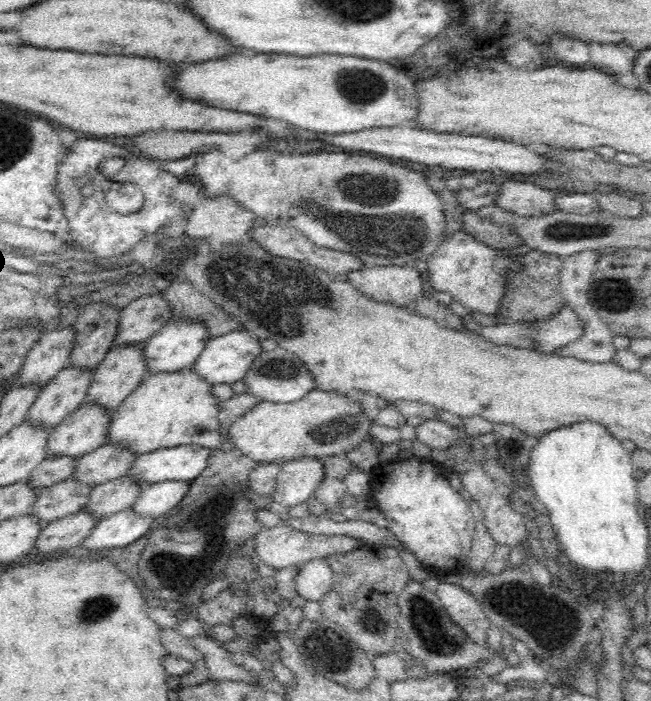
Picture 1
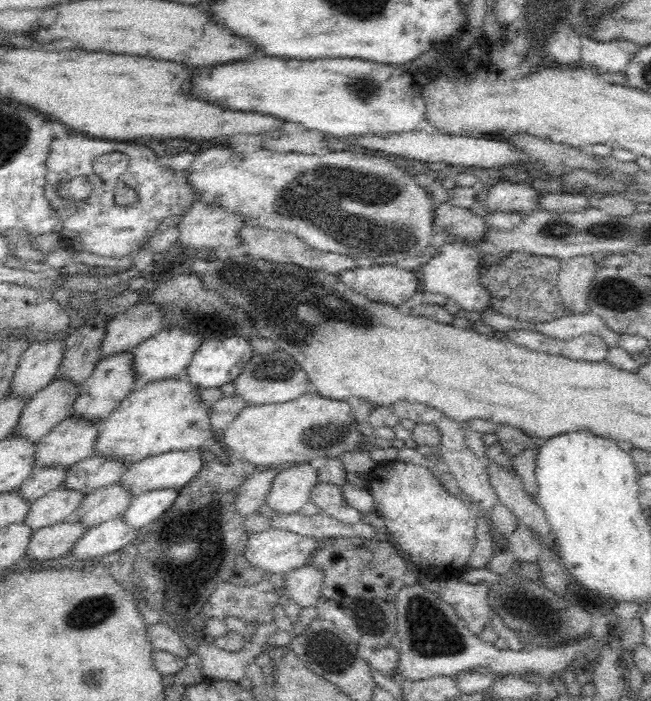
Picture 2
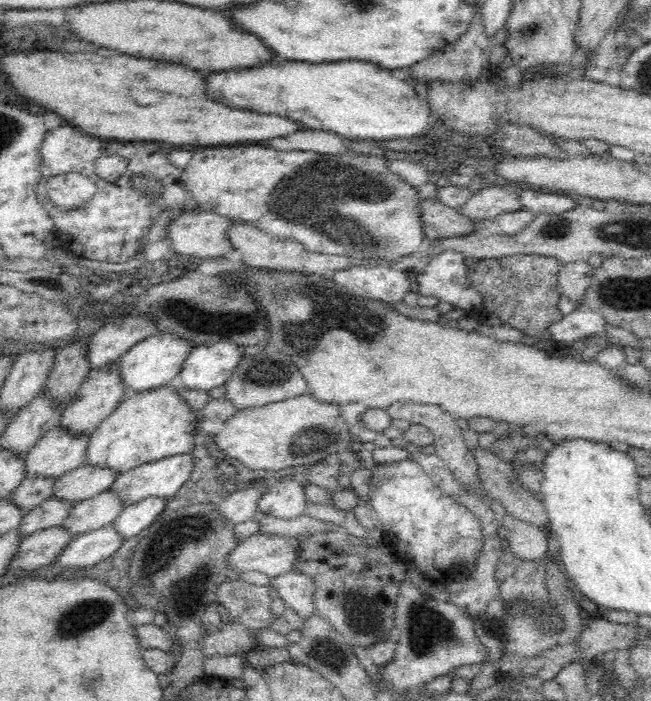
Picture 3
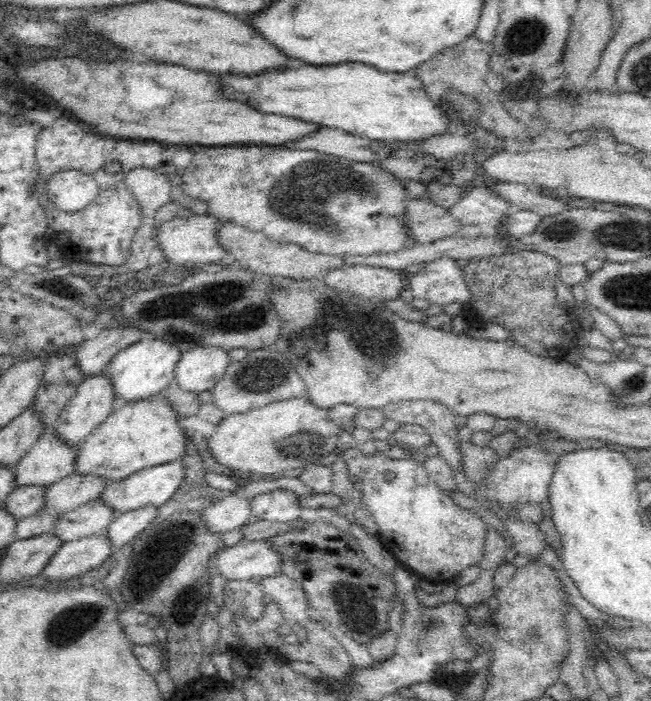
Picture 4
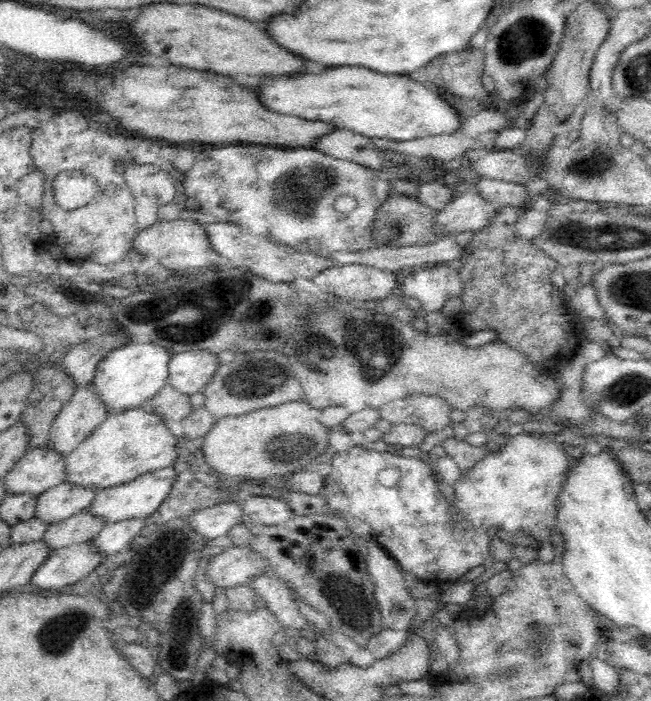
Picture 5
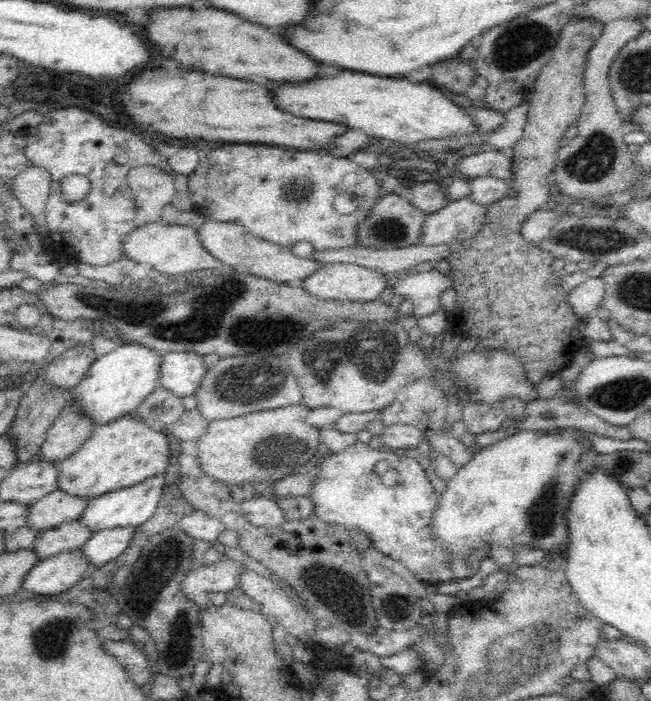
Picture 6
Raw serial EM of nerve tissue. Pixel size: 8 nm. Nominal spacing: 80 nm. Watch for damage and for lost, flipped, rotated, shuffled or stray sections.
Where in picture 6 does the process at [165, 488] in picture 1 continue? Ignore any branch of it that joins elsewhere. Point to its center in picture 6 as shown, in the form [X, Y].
[103, 546]

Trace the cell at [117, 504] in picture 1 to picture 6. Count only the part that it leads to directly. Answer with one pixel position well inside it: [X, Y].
[70, 536]

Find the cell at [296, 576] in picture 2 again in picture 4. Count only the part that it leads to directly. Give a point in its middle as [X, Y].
[286, 593]

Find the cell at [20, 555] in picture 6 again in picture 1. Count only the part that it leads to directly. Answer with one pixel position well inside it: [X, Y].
[56, 539]

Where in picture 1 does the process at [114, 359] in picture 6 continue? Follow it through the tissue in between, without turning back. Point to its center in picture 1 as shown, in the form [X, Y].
[175, 349]

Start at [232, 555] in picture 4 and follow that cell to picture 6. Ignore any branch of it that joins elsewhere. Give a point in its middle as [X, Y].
[221, 578]

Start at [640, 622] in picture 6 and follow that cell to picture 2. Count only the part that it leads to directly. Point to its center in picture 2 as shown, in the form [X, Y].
[588, 489]

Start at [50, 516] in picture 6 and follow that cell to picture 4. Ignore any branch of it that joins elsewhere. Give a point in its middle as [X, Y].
[73, 491]

